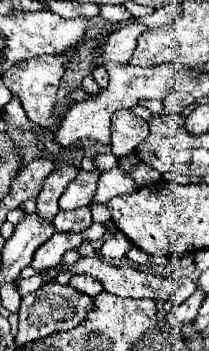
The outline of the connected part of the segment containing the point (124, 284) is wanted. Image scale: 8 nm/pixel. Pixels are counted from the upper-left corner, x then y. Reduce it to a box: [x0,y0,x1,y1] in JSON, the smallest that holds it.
[43,257,177,301]

